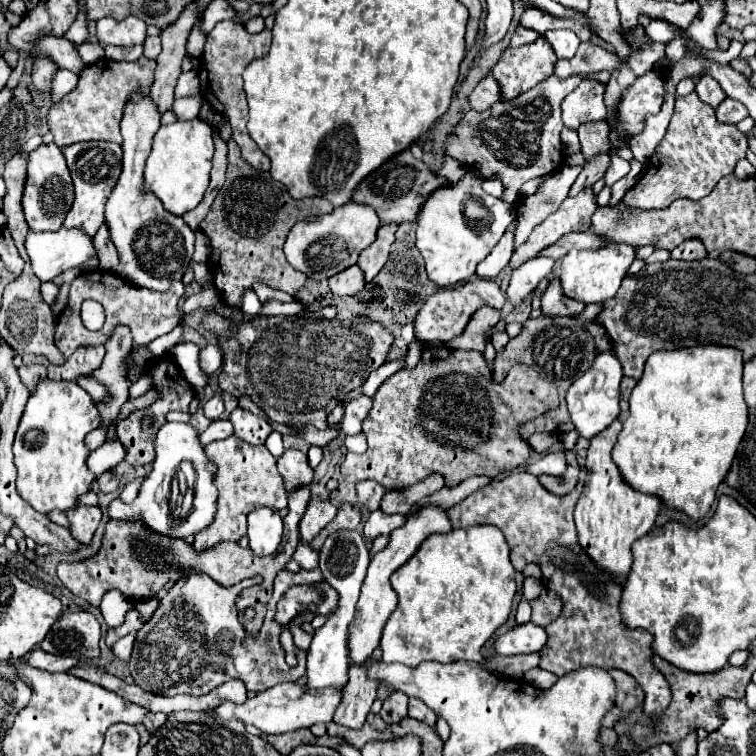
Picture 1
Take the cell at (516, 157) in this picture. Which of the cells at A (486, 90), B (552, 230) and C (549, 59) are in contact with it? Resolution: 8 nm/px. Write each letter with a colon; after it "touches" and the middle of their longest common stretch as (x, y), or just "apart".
A: touches (491, 105)
B: apart
C: touches (527, 90)

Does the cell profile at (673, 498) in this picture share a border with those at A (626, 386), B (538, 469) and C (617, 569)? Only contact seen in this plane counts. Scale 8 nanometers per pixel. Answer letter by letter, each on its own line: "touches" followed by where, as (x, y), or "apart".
A: touches (628, 401)
B: apart
C: touches (620, 474)

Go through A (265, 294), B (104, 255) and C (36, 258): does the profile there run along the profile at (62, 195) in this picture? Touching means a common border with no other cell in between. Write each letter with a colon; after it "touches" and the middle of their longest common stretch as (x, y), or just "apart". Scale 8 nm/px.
A: apart
B: apart
C: touches (44, 231)

